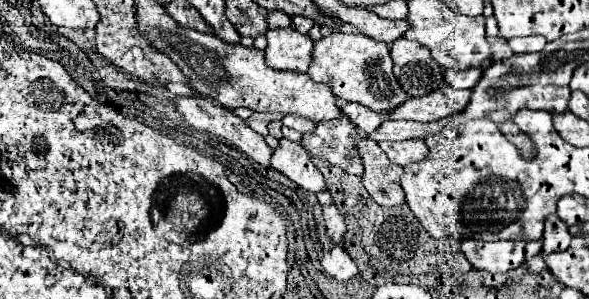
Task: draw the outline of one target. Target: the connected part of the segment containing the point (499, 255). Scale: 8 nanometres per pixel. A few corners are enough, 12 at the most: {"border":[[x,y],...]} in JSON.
{"border":[[459,241],[467,261],[489,273],[523,263],[523,241]]}

